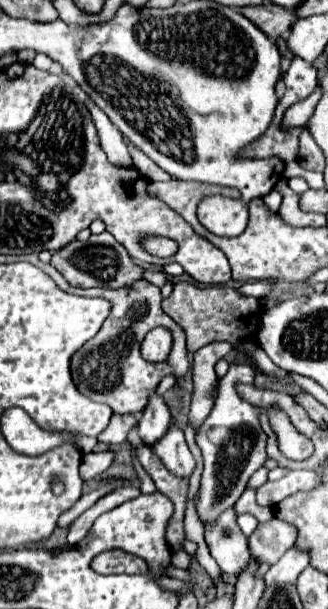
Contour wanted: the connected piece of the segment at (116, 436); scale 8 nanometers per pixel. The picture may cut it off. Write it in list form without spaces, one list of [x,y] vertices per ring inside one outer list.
[[[127,414],[127,416],[113,416],[105,430],[97,436],[97,440],[105,442],[105,444],[121,444],[121,442],[127,440],[127,434],[135,426],[137,426],[137,420],[131,414]]]

